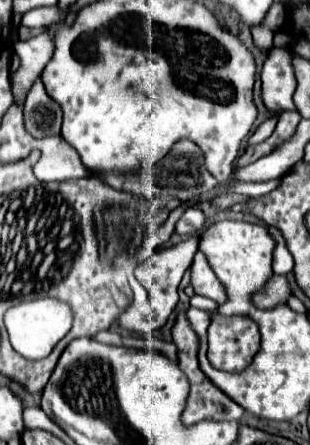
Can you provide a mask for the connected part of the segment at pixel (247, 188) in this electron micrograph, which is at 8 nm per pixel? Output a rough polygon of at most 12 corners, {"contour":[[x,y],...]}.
{"contour":[[279,179],[263,183],[235,183],[229,191],[263,197],[281,185]]}

